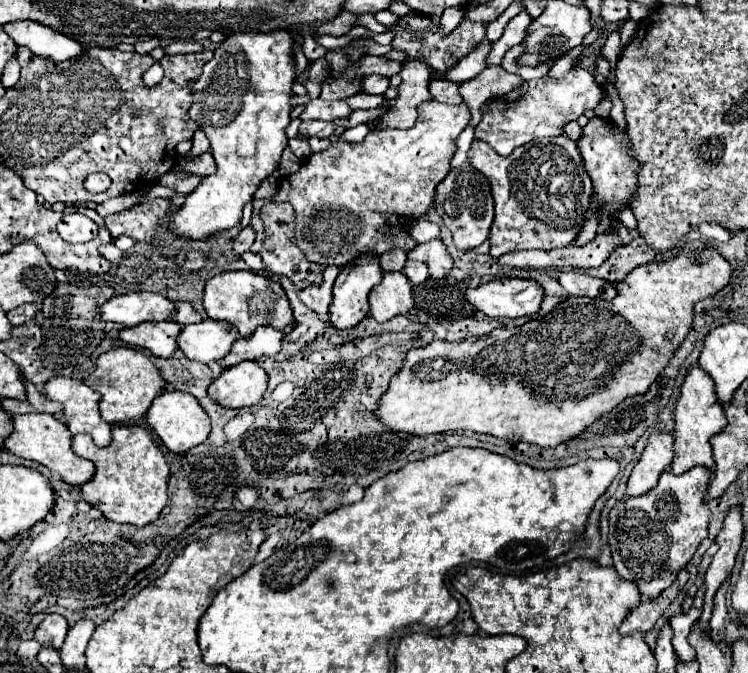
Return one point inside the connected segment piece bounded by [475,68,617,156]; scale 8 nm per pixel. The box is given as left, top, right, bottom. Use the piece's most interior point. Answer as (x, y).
(539, 108)

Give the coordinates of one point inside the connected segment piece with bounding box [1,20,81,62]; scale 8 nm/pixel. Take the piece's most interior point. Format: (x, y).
(41, 40)

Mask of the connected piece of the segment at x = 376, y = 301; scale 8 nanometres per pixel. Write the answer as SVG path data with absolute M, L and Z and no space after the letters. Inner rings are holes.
M385 272L379 286L369 294L369 314L377 322L407 314L413 308L413 290L403 272Z

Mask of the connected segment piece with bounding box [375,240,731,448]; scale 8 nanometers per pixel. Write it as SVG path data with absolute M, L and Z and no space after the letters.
M693 240L693 256L689 250L683 250L675 258L633 268L625 280L617 282L621 284L621 294L611 302L571 296L543 318L513 330L497 328L487 336L471 336L459 342L435 340L425 348L409 350L403 370L391 380L375 416L393 430L419 436L473 430L507 442L523 440L553 448L581 434L595 418L613 410L623 398L645 394L687 336L695 302L717 294L729 280L731 264L717 250Z

